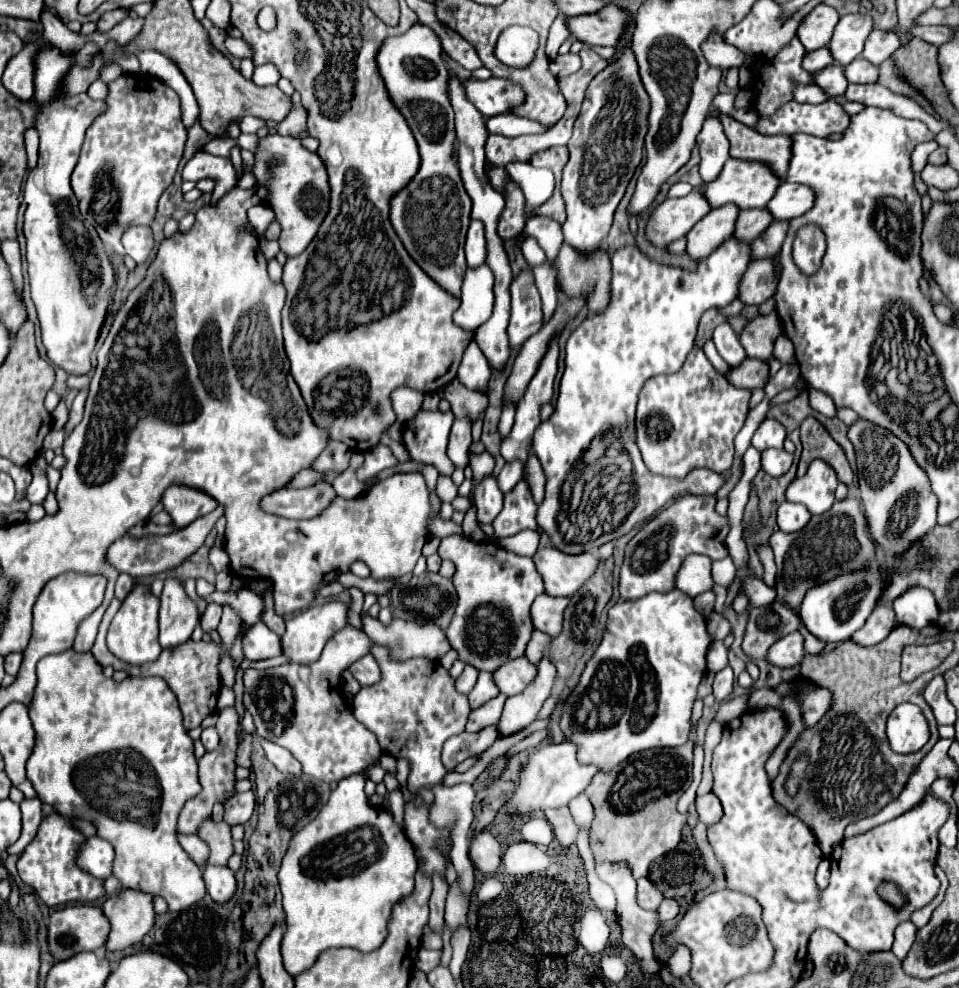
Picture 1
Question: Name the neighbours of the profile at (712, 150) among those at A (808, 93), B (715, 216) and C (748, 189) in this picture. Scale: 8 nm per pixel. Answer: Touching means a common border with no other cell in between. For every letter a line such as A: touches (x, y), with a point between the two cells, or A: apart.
A: apart
B: apart
C: touches (719, 172)

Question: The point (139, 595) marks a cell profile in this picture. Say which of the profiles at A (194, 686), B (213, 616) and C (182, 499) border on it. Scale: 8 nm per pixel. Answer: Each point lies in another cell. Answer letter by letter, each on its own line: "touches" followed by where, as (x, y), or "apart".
A: touches (119, 658)
B: apart
C: apart

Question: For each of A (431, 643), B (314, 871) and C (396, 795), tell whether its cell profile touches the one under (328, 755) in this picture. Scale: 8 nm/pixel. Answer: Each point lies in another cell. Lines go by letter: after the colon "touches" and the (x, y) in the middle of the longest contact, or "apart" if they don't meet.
A: touches (370, 637)
B: touches (350, 775)
C: apart

